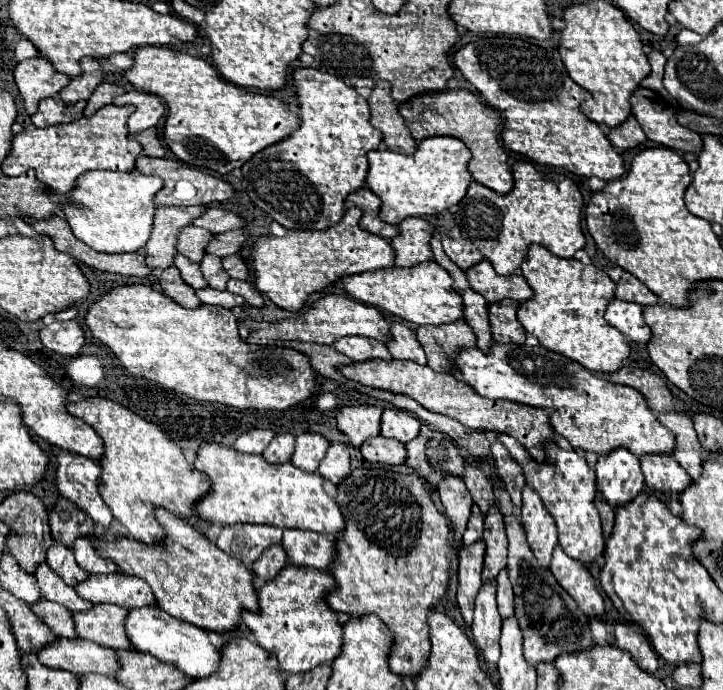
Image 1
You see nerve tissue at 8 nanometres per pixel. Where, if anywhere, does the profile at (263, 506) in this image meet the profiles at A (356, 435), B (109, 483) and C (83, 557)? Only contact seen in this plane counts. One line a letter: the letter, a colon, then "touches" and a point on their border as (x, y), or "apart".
A: apart
B: touches (205, 493)
C: apart

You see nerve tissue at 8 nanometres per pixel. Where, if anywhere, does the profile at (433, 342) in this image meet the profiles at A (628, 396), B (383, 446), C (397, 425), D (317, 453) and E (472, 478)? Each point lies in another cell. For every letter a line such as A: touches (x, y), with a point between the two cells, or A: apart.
A: touches (453, 352)
B: apart
C: apart
D: apart
E: apart

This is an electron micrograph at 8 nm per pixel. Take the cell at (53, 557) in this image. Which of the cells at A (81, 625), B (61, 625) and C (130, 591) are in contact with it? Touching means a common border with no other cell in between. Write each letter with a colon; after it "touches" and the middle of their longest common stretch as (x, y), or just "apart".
A: apart
B: apart
C: touches (82, 581)

